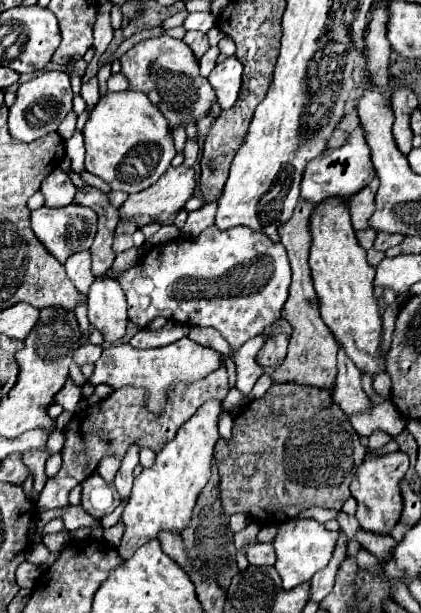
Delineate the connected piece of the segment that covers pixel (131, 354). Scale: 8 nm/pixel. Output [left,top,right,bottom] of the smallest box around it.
[88,338,220,412]

